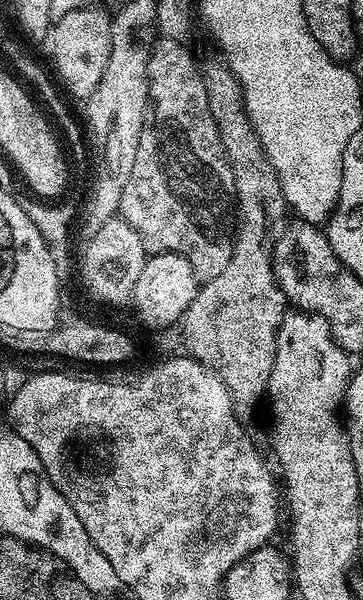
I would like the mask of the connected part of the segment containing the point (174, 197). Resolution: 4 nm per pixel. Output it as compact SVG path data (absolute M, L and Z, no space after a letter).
M164 36L156 39L152 47L147 76L149 77L149 104L145 126L139 136L139 148L135 152L135 164L131 164L131 176L127 188L123 188L123 200L119 211L135 232L143 240L150 255L178 254L191 264L198 283L215 280L227 260L231 260L233 240L239 221L237 193L233 183L233 170L229 166L229 157L225 154L225 145L217 131L217 125L207 104L207 88L203 88L199 62L193 59L191 51L184 41Z

